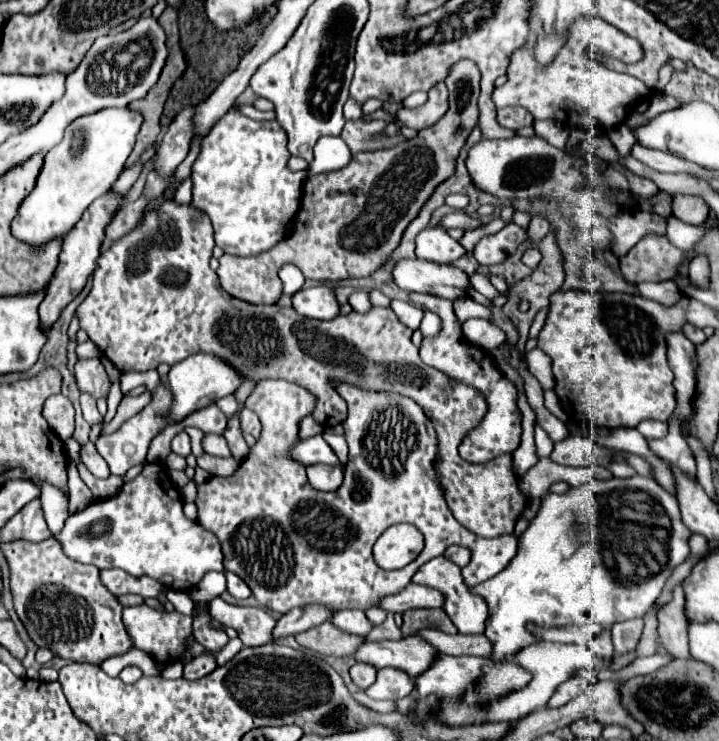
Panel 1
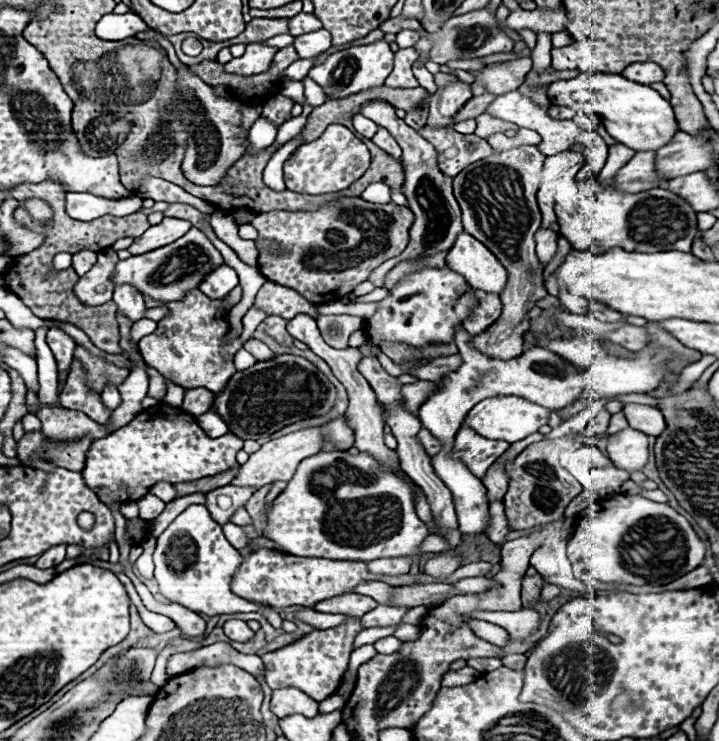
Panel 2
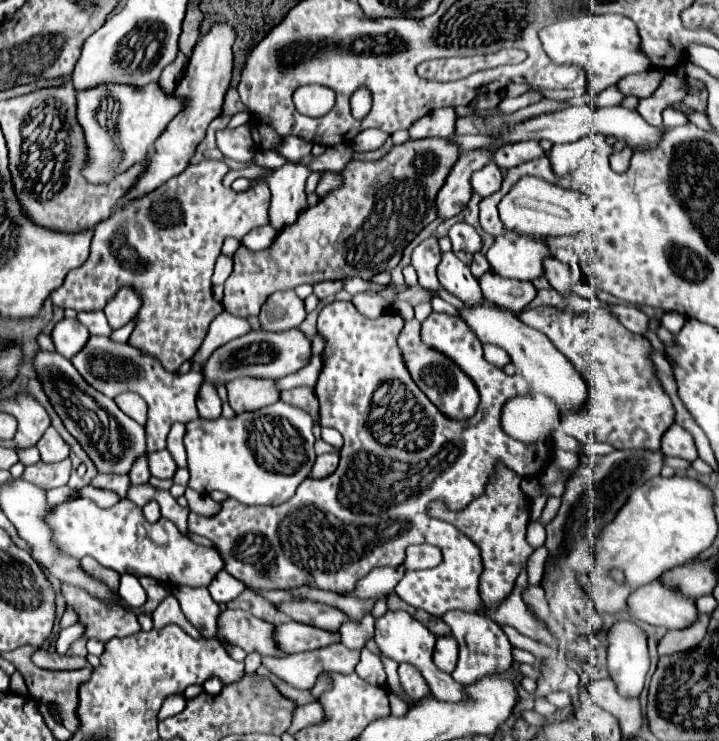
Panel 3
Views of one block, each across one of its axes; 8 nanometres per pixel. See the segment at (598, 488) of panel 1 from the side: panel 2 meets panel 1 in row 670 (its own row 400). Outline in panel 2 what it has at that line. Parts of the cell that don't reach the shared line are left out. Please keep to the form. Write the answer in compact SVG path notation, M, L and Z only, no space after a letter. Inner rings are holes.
M498 396L498 398L488 398L478 402L464 418L462 426L472 428L474 432L478 432L482 438L488 440L506 440L506 442L518 442L524 440L526 436L538 432L540 426L544 426L548 422L550 412L538 404L532 404L528 400L522 398L514 398L514 396Z

